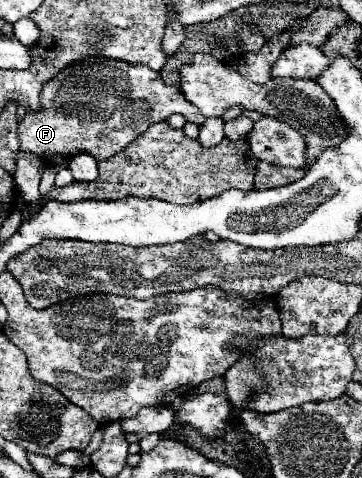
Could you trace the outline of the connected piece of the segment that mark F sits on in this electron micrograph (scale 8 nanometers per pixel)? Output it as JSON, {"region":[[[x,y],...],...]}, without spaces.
{"region":[[[95,56],[95,58],[85,58],[79,64],[69,64],[69,68],[59,70],[55,78],[47,80],[41,92],[41,108],[37,112],[27,112],[23,120],[19,122],[17,132],[19,132],[21,150],[35,154],[49,168],[53,168],[55,156],[71,158],[79,152],[87,152],[97,162],[103,162],[109,156],[115,156],[117,152],[121,152],[151,124],[163,122],[169,118],[169,114],[175,114],[175,112],[183,114],[187,122],[195,122],[199,126],[205,122],[201,112],[191,102],[187,102],[177,88],[165,84],[159,72],[153,72],[145,64],[127,64],[121,60]]]}

